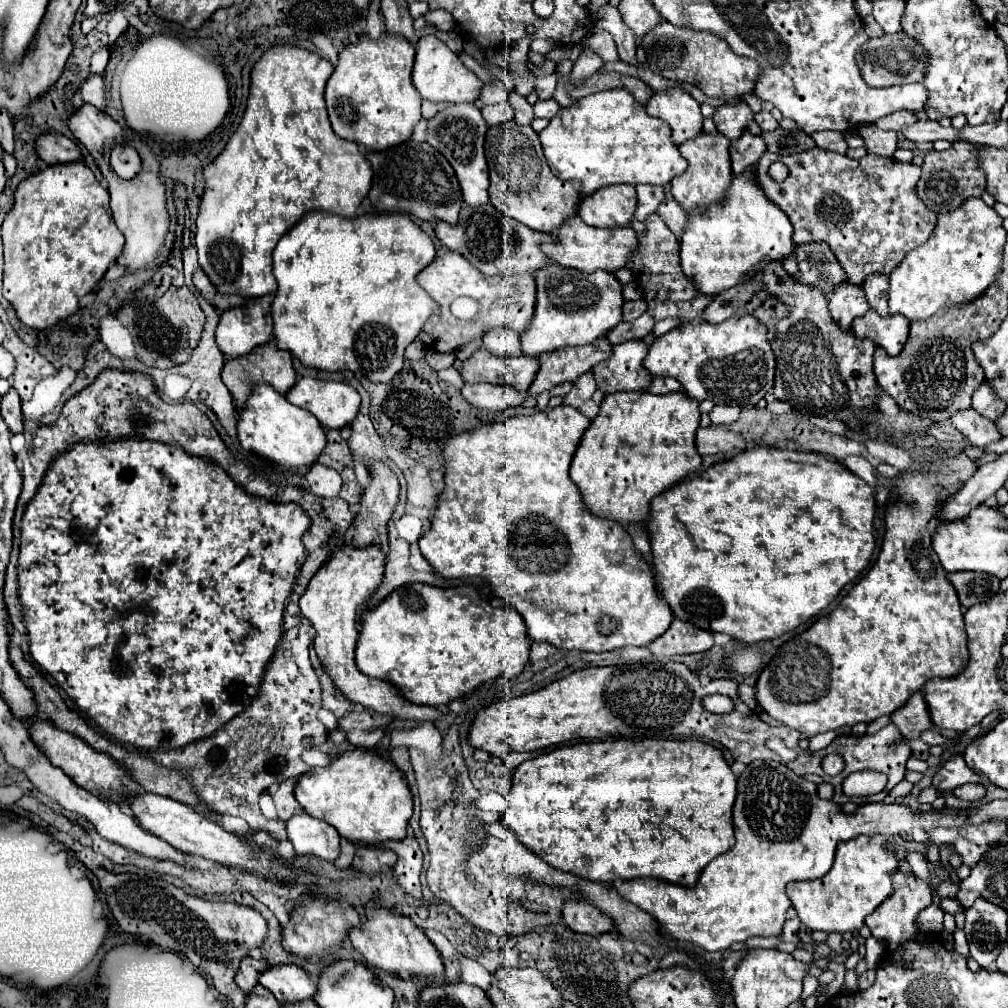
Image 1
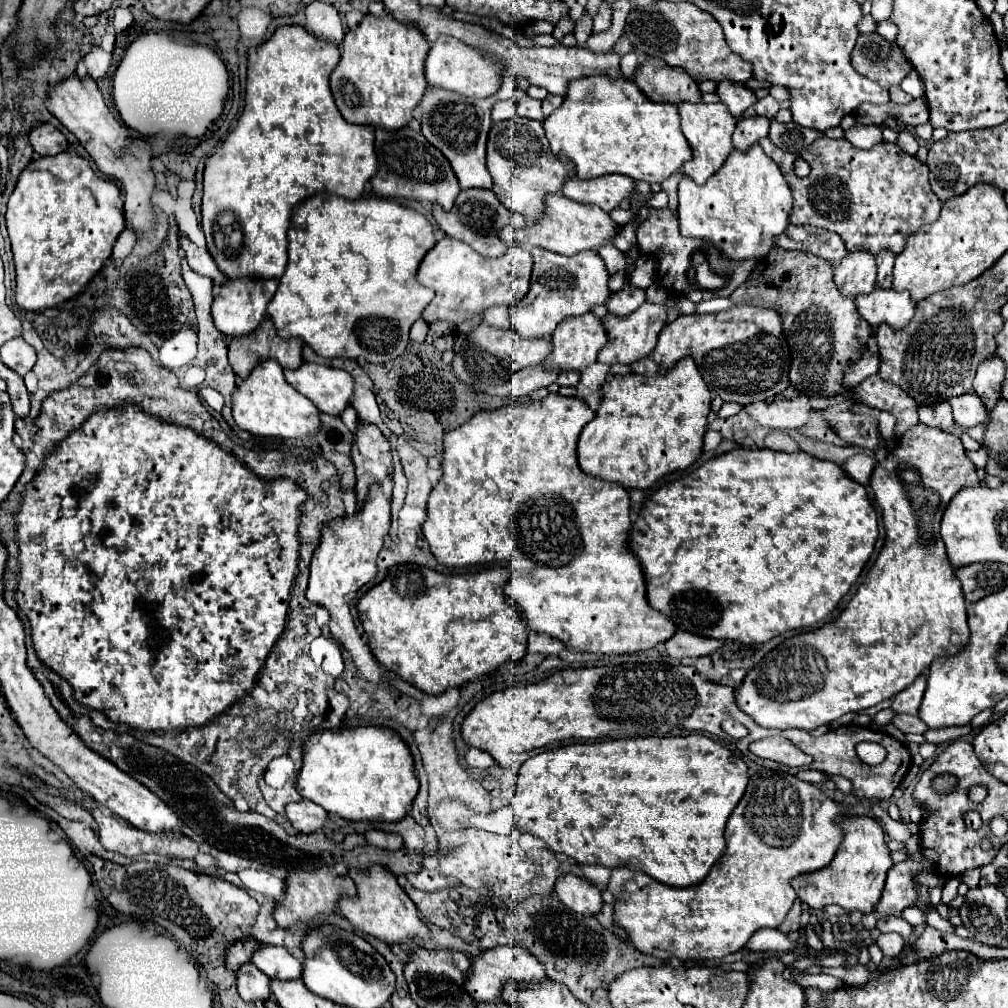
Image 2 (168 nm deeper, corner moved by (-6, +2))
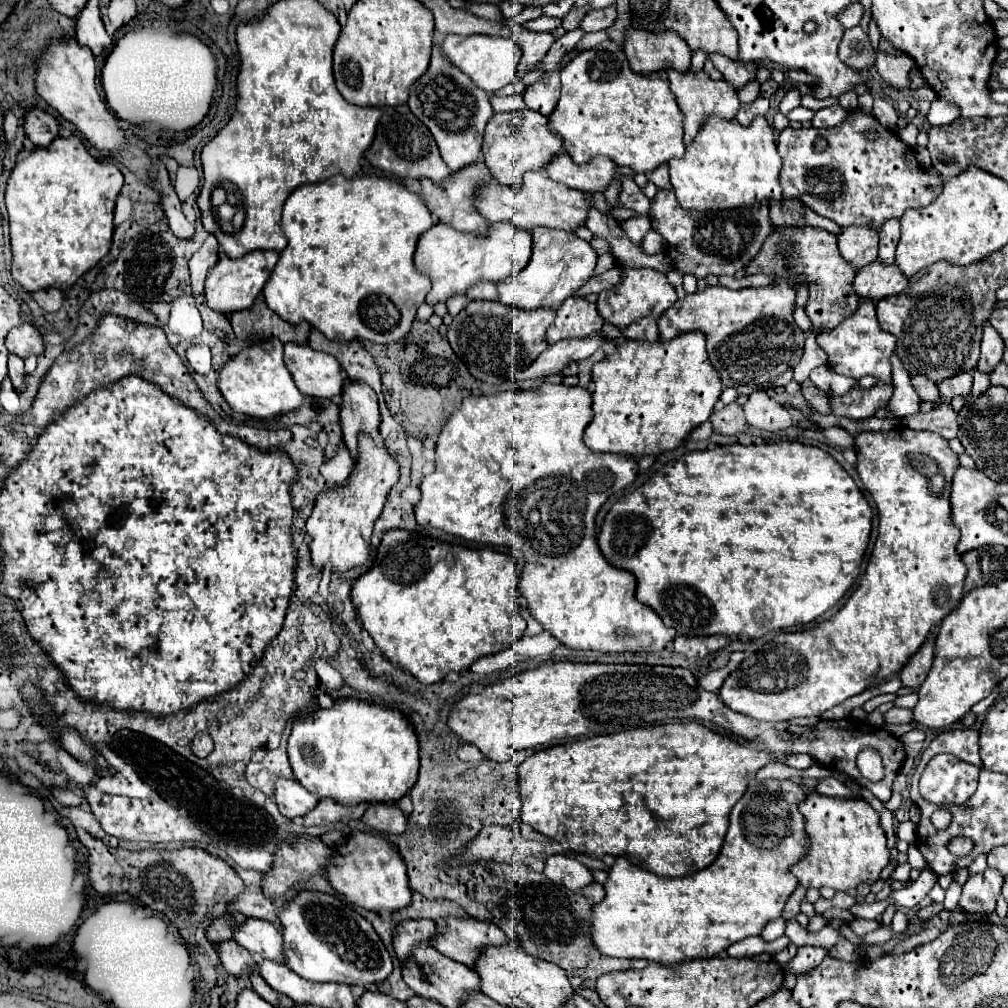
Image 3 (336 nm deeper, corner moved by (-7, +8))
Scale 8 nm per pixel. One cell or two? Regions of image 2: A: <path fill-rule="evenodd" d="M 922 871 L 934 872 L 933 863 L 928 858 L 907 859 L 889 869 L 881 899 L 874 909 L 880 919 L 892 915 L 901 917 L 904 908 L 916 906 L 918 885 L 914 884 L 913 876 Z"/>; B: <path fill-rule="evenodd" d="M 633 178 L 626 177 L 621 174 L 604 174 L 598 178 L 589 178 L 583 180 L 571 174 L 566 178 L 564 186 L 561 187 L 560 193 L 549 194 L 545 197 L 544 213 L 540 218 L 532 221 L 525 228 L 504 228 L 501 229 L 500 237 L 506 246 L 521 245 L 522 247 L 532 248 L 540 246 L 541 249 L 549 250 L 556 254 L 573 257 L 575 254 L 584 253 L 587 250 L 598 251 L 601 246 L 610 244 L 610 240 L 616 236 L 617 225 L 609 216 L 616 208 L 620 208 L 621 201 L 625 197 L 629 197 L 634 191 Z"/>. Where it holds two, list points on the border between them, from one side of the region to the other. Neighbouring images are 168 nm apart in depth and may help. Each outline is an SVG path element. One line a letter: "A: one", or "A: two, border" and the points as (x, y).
A: one
B: two, border (560, 193), (582, 204), (596, 204), (608, 213)

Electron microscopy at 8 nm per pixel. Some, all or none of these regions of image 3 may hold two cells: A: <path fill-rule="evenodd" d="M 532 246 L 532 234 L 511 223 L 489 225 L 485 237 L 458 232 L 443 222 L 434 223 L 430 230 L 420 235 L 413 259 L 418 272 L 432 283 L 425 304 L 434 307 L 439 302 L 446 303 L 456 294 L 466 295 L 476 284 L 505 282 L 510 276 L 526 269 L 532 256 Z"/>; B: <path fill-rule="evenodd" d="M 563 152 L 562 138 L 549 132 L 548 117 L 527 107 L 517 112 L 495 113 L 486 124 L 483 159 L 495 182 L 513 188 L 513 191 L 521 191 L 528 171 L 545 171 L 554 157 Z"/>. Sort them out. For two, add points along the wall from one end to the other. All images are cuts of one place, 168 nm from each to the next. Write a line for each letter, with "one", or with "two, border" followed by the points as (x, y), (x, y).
A: one
B: one

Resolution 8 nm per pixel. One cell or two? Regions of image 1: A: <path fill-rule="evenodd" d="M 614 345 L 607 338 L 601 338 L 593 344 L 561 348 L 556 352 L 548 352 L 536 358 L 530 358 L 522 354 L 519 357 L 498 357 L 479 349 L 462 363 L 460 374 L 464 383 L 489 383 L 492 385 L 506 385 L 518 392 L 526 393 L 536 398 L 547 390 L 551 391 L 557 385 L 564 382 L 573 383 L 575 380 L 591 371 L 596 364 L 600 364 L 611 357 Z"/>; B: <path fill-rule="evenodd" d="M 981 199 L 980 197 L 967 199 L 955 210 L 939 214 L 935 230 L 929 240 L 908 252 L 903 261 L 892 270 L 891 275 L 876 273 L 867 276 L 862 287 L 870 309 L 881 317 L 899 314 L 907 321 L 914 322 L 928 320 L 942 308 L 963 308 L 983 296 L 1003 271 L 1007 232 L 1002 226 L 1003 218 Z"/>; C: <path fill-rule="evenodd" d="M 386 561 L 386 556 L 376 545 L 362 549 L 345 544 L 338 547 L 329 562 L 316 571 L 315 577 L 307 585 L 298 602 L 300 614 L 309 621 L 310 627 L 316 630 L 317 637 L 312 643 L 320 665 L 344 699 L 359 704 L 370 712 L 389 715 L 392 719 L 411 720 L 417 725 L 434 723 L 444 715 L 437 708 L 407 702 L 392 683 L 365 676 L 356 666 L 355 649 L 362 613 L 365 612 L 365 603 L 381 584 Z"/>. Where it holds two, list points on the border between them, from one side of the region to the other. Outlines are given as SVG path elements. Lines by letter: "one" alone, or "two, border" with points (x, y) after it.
A: two, border (538, 359), (538, 369), (527, 388), (527, 392)
B: two, border (888, 276), (887, 311), (889, 314)
C: one

